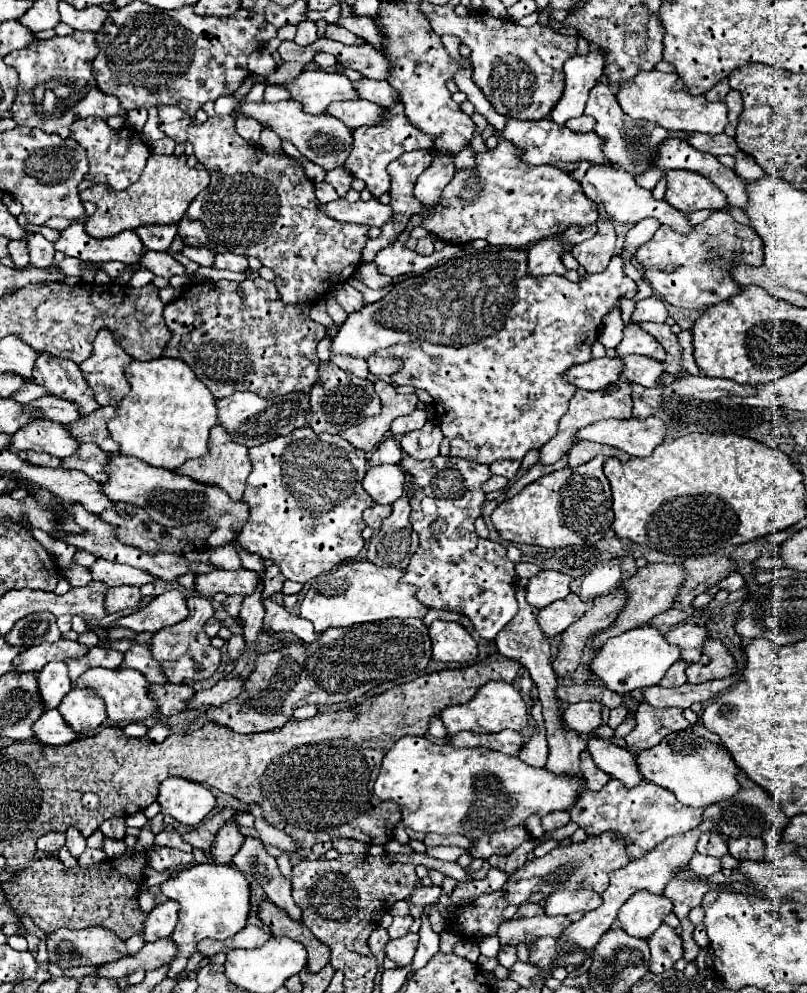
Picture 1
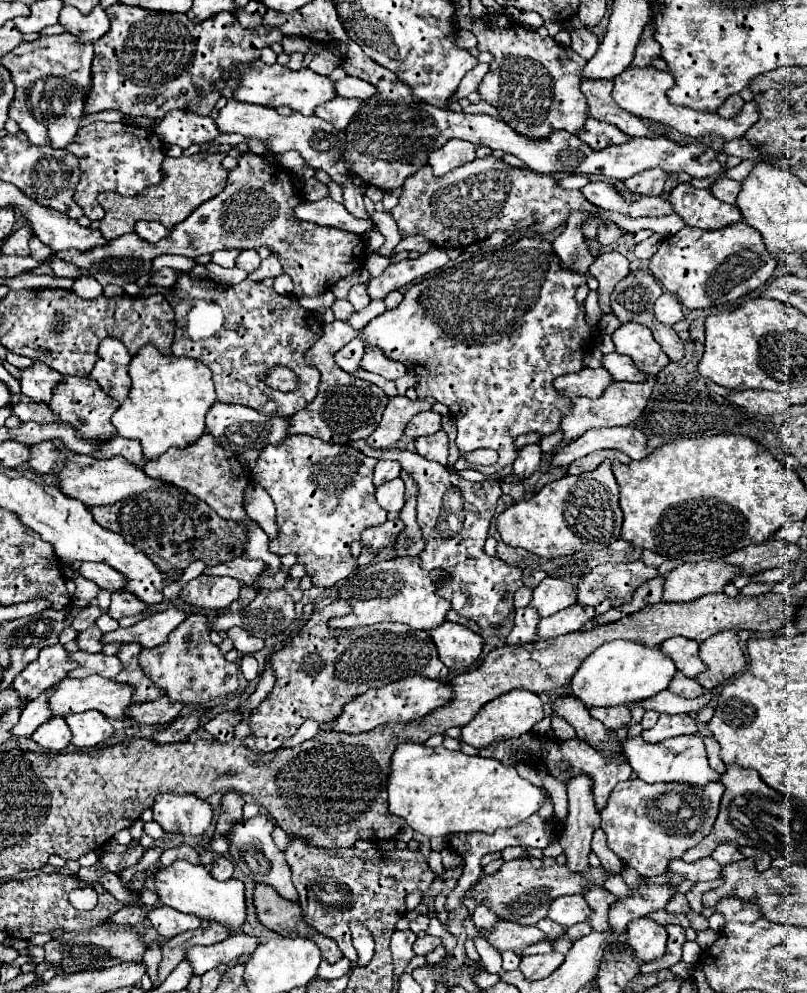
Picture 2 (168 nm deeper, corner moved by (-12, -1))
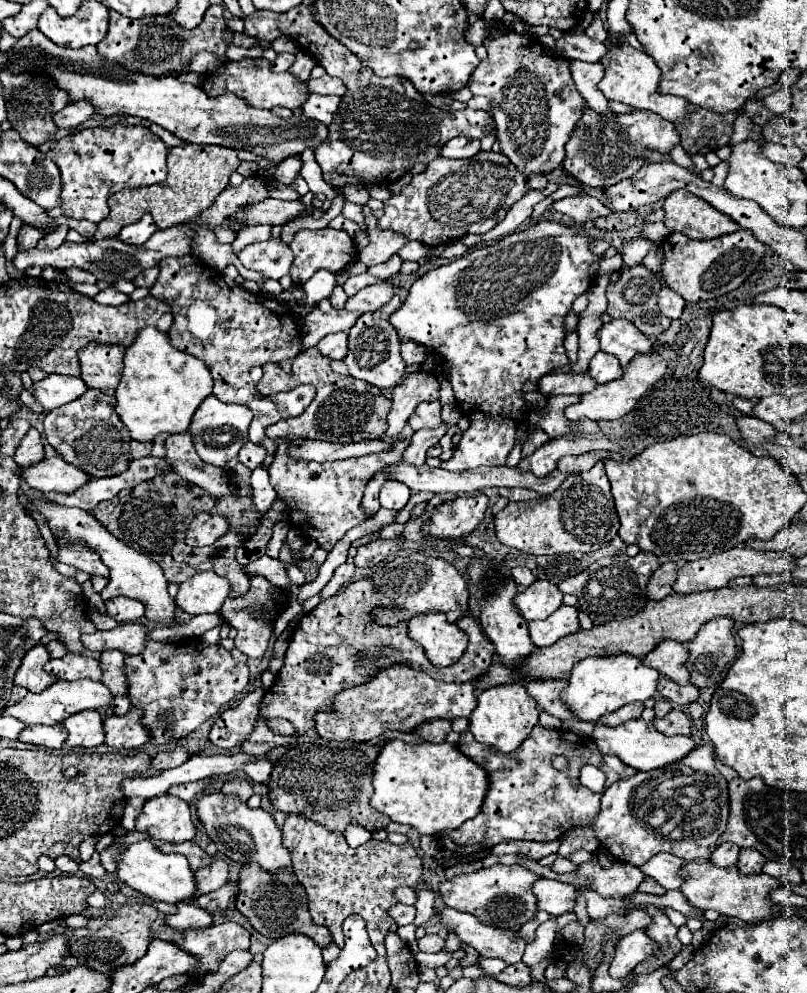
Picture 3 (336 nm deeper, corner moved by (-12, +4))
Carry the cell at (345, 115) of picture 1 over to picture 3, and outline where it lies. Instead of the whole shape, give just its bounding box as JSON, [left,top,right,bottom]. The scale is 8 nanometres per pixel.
[302,95,340,123]

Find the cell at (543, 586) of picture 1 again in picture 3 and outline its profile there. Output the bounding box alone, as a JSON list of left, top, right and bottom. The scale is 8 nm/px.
[512,581,562,621]

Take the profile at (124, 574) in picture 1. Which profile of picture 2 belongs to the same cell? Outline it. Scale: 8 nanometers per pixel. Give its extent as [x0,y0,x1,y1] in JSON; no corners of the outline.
[80,562,124,590]

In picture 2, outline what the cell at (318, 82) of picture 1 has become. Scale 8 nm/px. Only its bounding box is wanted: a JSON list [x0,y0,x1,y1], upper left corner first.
[234,60,336,116]

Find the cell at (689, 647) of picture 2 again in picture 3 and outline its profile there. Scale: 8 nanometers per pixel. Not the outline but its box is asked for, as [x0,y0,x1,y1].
[642,641,690,685]

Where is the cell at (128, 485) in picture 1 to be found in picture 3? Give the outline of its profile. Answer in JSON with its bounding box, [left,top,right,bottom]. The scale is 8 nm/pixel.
[20,455,90,493]

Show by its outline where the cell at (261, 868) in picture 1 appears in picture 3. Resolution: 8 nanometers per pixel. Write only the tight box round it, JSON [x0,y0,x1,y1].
[196,793,290,871]

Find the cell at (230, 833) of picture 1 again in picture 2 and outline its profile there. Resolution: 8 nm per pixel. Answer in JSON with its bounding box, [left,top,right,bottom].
[212,856,234,880]

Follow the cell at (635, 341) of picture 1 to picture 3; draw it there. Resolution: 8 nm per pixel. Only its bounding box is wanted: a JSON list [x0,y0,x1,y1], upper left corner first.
[598,319,652,367]

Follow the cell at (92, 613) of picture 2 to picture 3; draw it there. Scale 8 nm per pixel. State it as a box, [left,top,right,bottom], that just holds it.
[32,499,176,625]

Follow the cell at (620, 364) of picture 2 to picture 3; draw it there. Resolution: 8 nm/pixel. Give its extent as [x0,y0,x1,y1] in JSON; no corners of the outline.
[588,351,622,383]

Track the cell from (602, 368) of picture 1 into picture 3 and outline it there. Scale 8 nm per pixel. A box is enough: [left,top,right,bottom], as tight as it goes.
[538,373,596,397]

